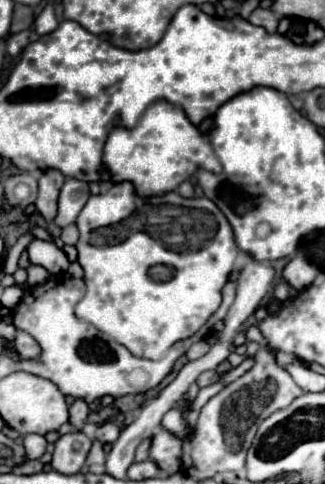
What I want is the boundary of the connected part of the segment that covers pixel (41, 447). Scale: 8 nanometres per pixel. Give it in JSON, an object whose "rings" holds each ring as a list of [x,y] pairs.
{"rings":[[[25,435],[23,447],[25,447],[25,453],[29,459],[39,459],[45,453],[47,441],[43,435]]]}

